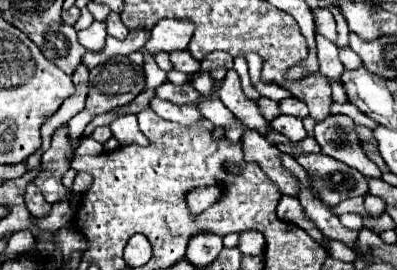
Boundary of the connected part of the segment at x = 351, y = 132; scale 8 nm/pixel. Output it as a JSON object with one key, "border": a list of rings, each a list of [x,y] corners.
{"border":[[[328,115],[324,121],[316,123],[314,139],[322,147],[322,153],[334,157],[336,161],[346,163],[348,167],[358,169],[366,177],[380,177],[380,169],[366,157],[356,123],[346,115]]]}

